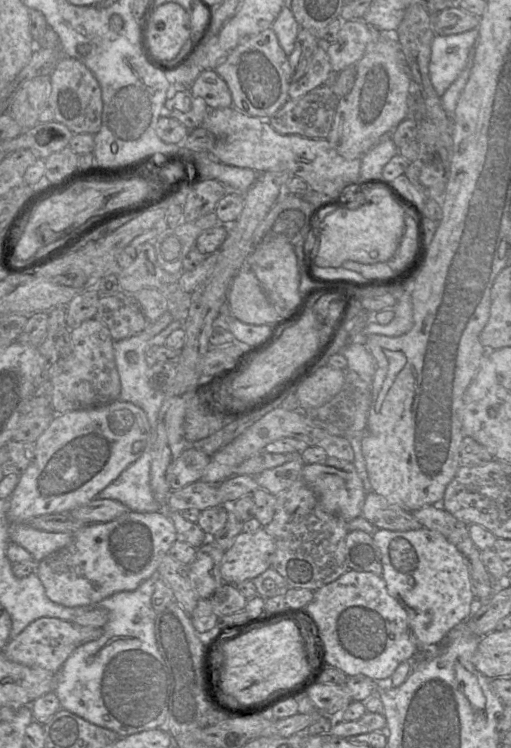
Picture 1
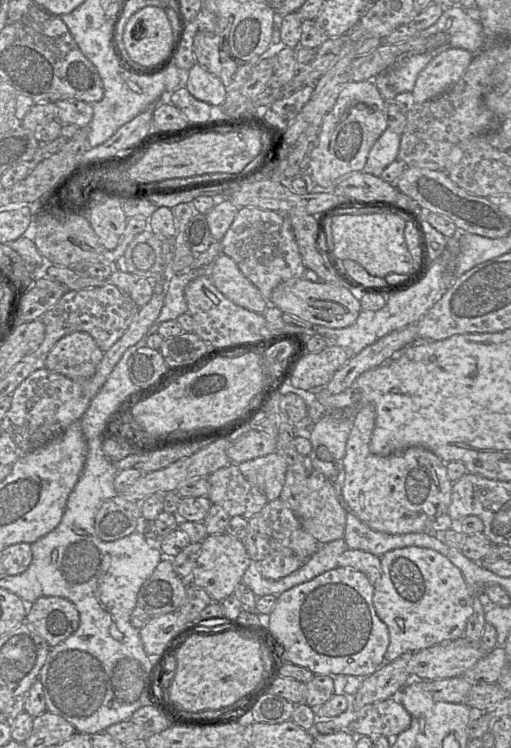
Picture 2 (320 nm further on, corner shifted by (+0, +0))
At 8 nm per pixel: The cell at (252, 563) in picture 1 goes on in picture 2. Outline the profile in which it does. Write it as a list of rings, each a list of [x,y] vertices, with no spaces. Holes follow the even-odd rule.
[[[226,533],[207,535],[201,542],[201,550],[192,573],[192,585],[204,589],[213,602],[221,603],[234,593],[251,561],[242,540]]]

